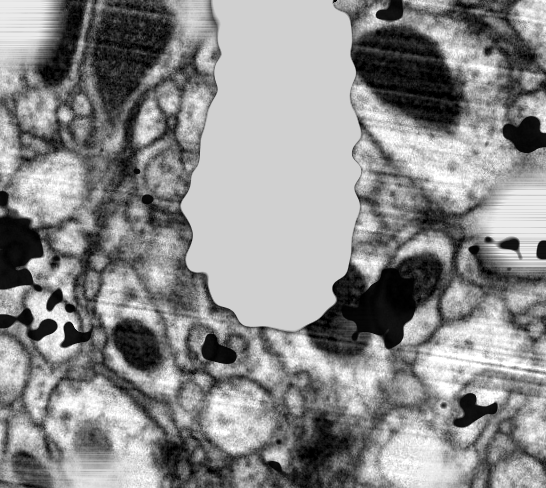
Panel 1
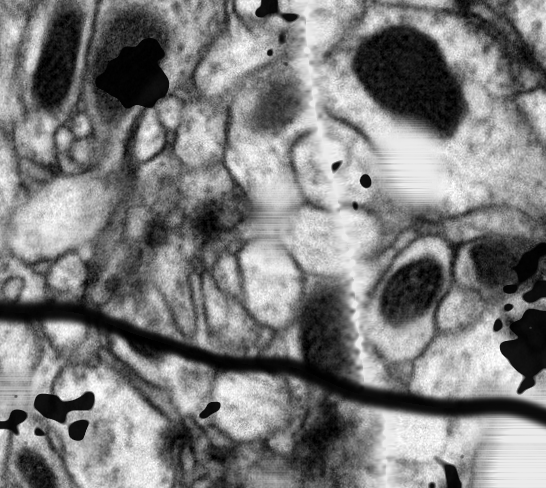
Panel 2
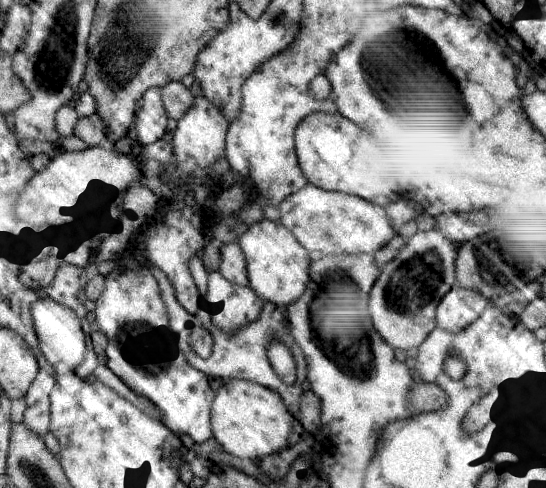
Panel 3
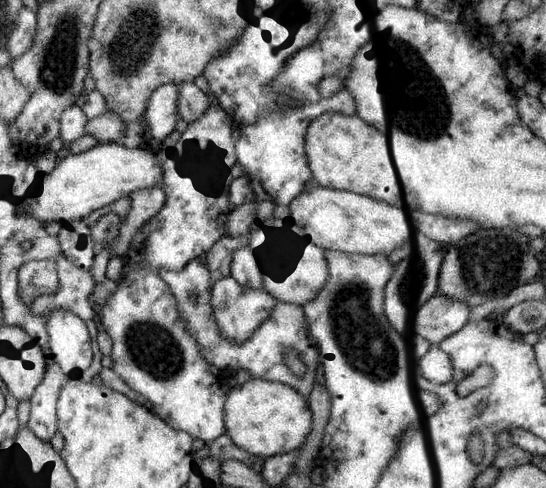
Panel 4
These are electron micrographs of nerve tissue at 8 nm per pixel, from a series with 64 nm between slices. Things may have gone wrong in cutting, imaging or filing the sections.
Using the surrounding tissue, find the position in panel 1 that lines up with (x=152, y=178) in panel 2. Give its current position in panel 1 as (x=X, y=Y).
(x=153, y=163)

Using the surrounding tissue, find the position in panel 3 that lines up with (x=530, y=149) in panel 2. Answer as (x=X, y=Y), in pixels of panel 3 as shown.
(x=532, y=149)

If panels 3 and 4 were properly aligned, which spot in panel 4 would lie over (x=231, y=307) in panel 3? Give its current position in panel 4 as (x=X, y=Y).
(x=239, y=305)

